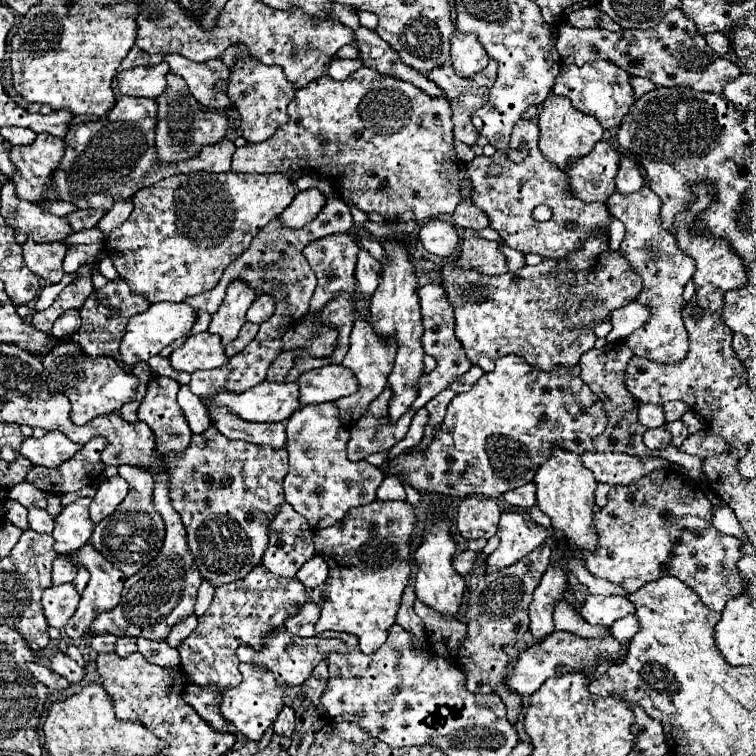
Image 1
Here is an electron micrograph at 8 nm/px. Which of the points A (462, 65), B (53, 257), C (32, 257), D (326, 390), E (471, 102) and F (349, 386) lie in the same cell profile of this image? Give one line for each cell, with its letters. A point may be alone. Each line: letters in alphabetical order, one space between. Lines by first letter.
A
B C
D F
E

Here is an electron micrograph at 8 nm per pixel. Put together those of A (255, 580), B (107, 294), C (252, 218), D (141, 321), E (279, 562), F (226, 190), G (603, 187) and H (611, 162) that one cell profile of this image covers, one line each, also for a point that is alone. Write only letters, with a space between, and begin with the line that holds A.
A
B
C F
D
E
G H

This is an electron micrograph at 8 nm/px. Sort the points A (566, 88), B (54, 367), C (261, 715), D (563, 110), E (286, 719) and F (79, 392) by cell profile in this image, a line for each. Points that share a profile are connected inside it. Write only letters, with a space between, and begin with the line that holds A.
A
B F
C
D
E

